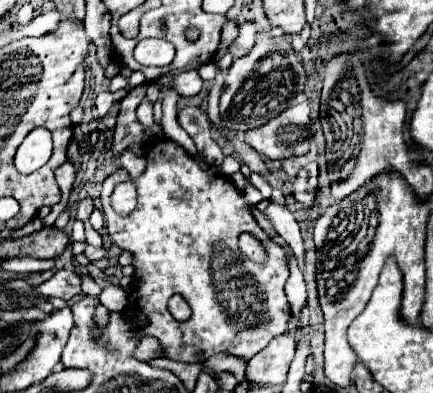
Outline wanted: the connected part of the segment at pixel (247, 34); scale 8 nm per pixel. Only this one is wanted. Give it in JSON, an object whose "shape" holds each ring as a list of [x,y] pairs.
{"shape":[[[243,20],[243,22],[237,24],[237,30],[239,30],[239,36],[229,46],[229,52],[233,54],[233,58],[239,58],[239,56],[243,56],[245,52],[251,50],[251,46],[255,42],[255,32],[259,30],[259,26],[253,24],[253,22]]]}

